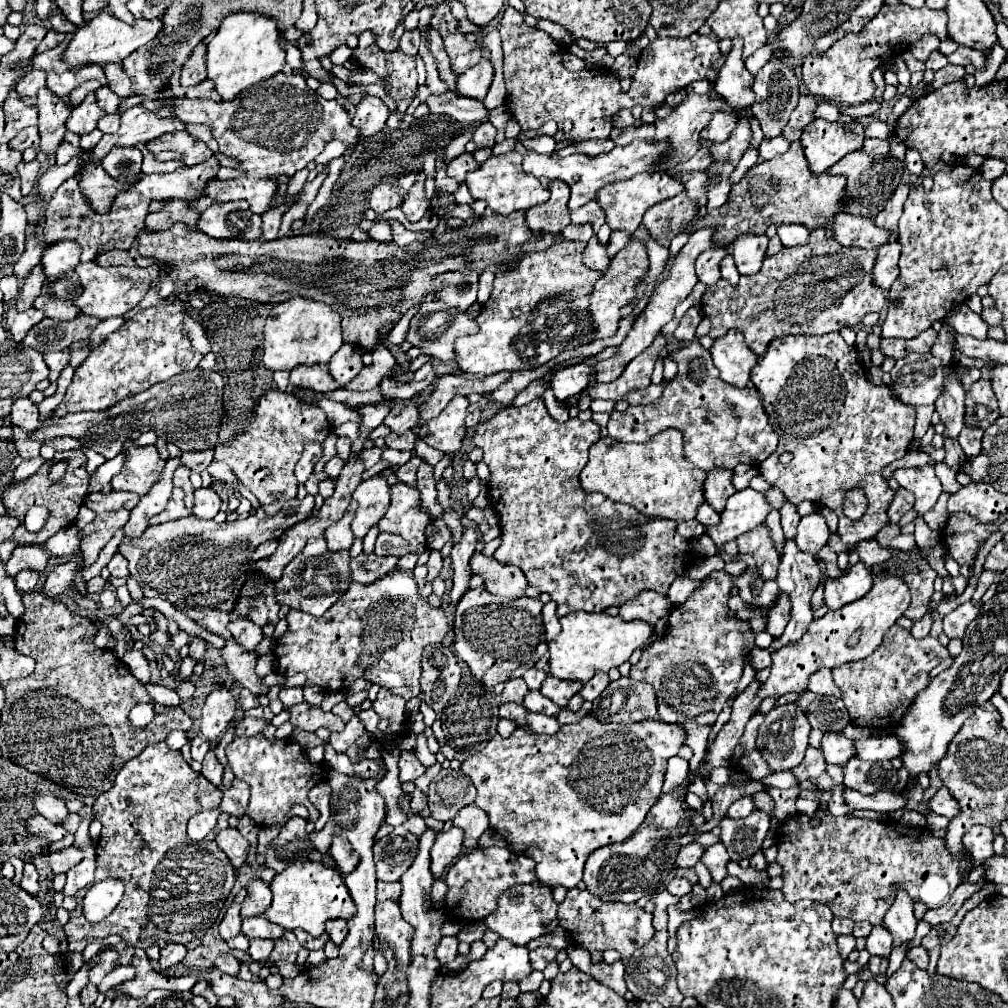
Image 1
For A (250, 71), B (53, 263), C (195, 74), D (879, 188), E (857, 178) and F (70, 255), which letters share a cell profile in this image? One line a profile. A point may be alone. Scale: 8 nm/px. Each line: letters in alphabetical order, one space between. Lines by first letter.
A
B F
C
D E

